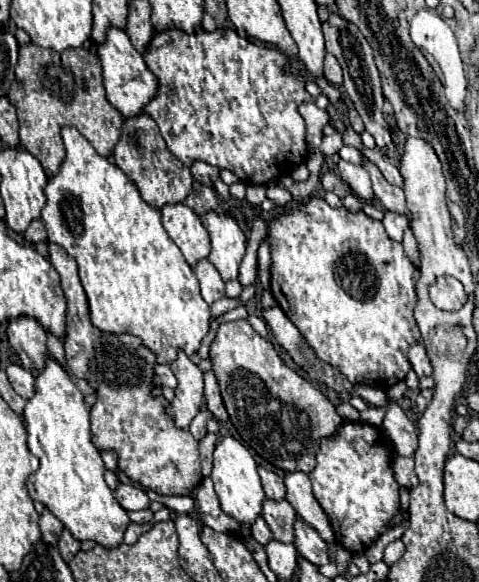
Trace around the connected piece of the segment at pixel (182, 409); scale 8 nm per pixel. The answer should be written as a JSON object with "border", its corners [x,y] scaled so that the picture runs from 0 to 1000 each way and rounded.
{"border":[[[374,603],[374,613],[353,631],[370,648],[370,665],[365,665],[365,682],[349,696],[344,710],[361,720],[365,734],[395,737],[407,710],[415,710],[428,689],[424,686],[424,641],[382,603]]]}

